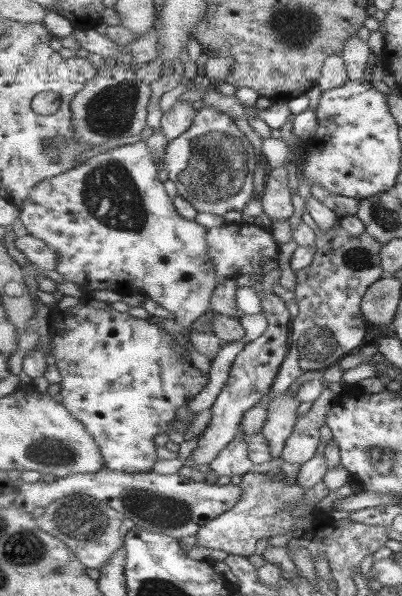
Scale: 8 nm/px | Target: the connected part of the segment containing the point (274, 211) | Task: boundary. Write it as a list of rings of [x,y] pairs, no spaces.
[[[271,169],[265,182],[261,199],[265,214],[272,222],[290,219],[296,207],[292,203],[292,190],[288,187],[288,169]]]

